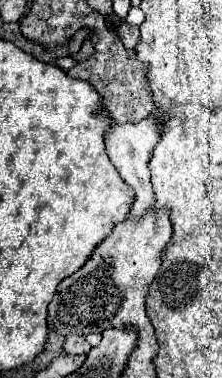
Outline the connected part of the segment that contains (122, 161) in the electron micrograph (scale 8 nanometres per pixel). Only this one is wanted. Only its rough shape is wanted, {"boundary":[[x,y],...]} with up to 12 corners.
{"boundary":[[159,122],[113,124],[107,154],[135,190],[133,220],[153,208],[147,162],[161,136]]}

